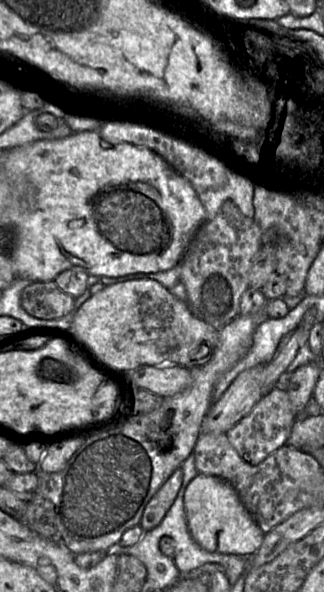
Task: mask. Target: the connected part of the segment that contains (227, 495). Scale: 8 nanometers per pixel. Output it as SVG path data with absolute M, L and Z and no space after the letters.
M198 473L185 490L184 508L192 538L209 552L253 556L263 541L264 533L235 488L219 477Z

